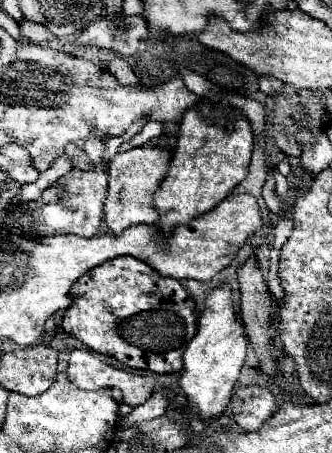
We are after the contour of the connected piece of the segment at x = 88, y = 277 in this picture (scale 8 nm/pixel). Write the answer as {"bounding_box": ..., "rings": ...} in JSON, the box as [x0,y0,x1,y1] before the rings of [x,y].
{"bounding_box":[63,255,195,373],"rings":[[[131,255],[115,257],[89,273],[85,273],[71,289],[71,305],[63,315],[63,331],[83,341],[89,349],[111,355],[117,361],[133,369],[149,369],[155,373],[175,373],[183,367],[183,351],[193,339],[195,327],[195,303],[177,279],[161,277],[145,261]]]}

